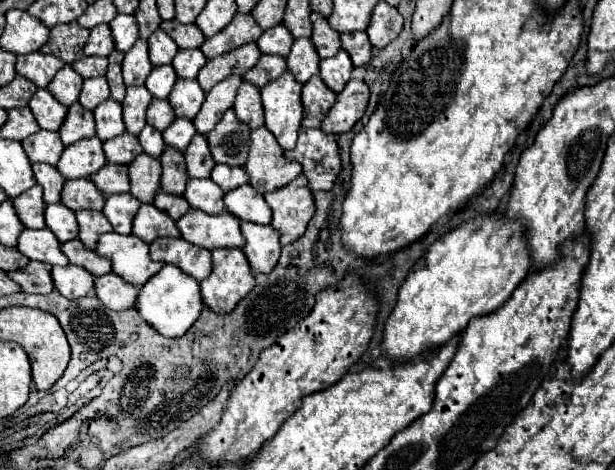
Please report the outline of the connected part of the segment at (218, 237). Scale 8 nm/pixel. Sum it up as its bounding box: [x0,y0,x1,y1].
[177,210,245,250]

